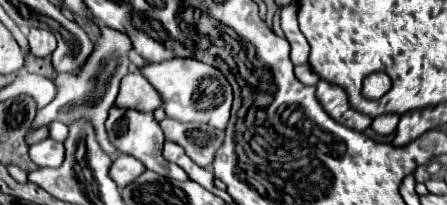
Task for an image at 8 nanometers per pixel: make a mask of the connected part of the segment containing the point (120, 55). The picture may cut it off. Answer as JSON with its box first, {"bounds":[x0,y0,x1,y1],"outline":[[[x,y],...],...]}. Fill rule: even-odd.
{"bounds":[32,26,134,158],"outline":[[[102,26],[100,36],[94,44],[92,56],[88,56],[88,60],[84,62],[84,68],[80,72],[76,72],[76,76],[58,74],[58,78],[54,80],[54,84],[58,88],[56,98],[48,106],[38,110],[38,114],[32,122],[32,128],[40,128],[42,124],[48,124],[48,122],[54,122],[54,120],[64,122],[64,124],[72,124],[72,120],[88,120],[94,126],[94,132],[96,132],[96,138],[98,138],[100,146],[112,158],[116,158],[116,148],[110,144],[110,140],[106,136],[104,122],[108,118],[108,110],[114,106],[114,100],[118,96],[120,80],[128,74],[128,66],[130,66],[128,54],[132,50],[134,48],[132,48],[132,40],[130,40],[128,34]]]}

